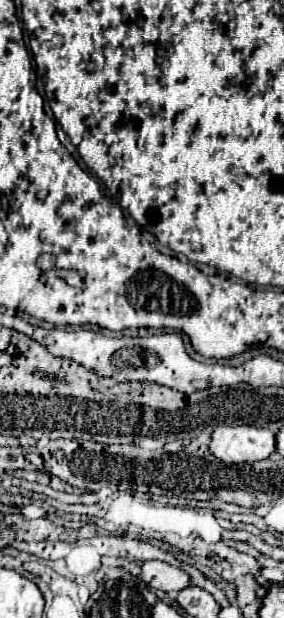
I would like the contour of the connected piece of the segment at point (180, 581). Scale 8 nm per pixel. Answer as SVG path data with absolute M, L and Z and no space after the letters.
M152 560L152 562L144 562L140 566L140 574L138 578L148 584L154 590L162 590L162 592L178 592L186 586L190 586L190 578L184 570L174 568L166 562L160 560Z

